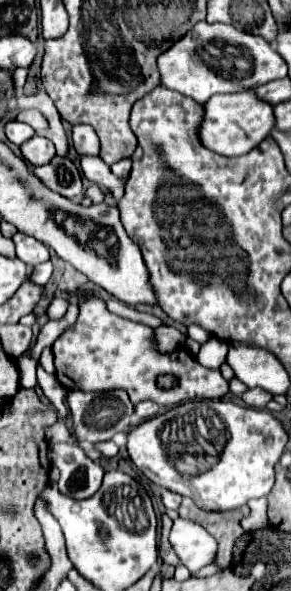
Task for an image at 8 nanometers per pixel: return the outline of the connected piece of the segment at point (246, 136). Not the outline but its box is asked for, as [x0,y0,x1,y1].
[199,91,273,157]

